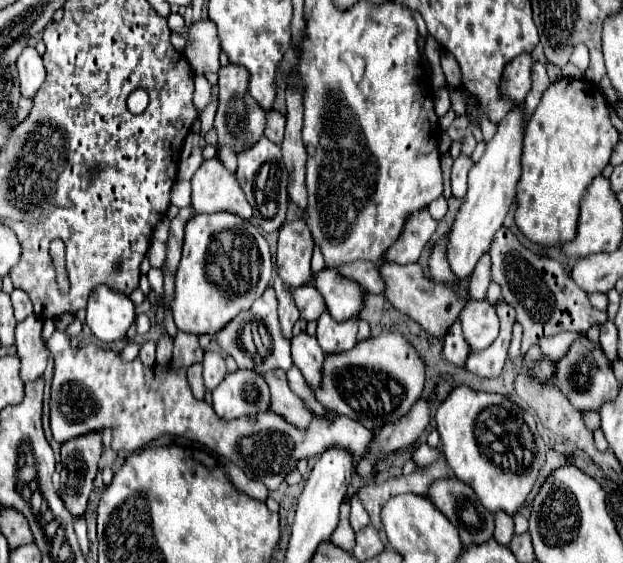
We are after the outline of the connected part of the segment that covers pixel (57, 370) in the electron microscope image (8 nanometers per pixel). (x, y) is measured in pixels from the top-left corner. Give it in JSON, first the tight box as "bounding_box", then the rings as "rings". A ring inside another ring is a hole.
{"bounding_box":[48,331,374,491],"rings":[[[54,331],[48,339],[48,351],[54,357],[50,429],[58,443],[90,431],[114,429],[112,449],[138,451],[160,435],[180,435],[228,457],[250,479],[256,479],[264,483],[268,491],[274,491],[286,481],[288,473],[296,469],[298,461],[316,457],[334,445],[350,447],[356,455],[362,455],[374,435],[346,415],[334,415],[334,419],[330,419],[328,415],[312,413],[312,421],[306,429],[298,429],[274,413],[242,415],[224,421],[218,419],[206,401],[192,395],[186,371],[158,365],[146,369],[140,359],[124,361],[118,351],[96,345],[72,347],[64,331]]]}

